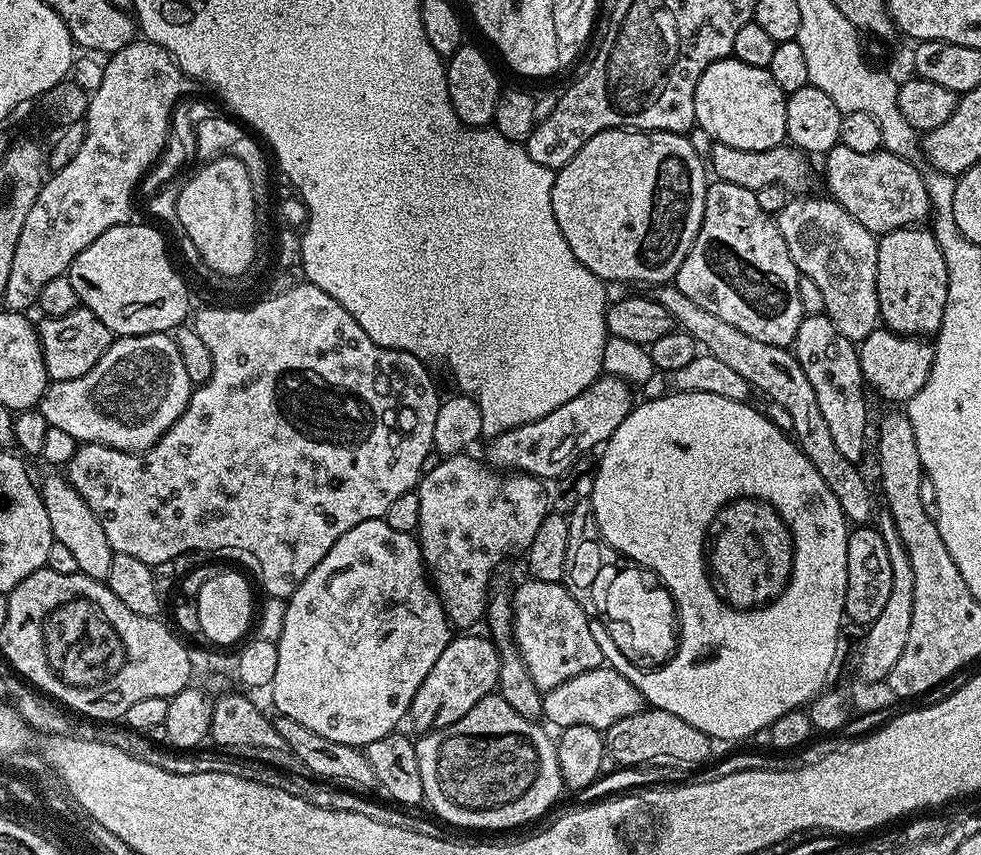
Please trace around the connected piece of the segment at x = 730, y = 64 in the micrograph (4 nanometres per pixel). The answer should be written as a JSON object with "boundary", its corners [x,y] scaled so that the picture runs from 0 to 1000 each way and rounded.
{"boundary":[[[749,68],[728,73],[712,91],[712,101],[707,105],[707,133],[709,150],[723,159],[723,165],[740,171],[748,171],[752,175],[785,175],[796,172],[800,167],[801,152],[801,110],[789,96],[783,81],[773,77],[760,77],[760,73]]]}

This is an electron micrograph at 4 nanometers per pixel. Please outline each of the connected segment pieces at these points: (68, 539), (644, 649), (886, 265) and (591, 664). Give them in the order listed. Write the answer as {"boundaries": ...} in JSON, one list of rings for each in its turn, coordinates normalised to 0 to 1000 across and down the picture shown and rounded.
{"boundaries":[[[[64,556],[49,557],[39,566],[41,581],[47,592],[47,601],[51,601],[51,615],[53,616],[53,630],[63,634],[80,653],[80,662],[86,673],[97,678],[109,680],[112,671],[112,657],[114,656],[114,640],[108,634],[108,620],[104,620],[104,611],[88,592],[84,578],[75,573],[75,568]]],[[[640,662],[633,674],[621,681],[616,697],[614,735],[622,742],[626,756],[649,781],[672,781],[681,775],[693,753],[693,723],[685,691],[668,669],[651,662]]],[[[931,264],[900,273],[895,292],[895,353],[900,382],[916,393],[949,394],[958,387],[966,352],[964,302],[945,265]]],[[[541,676],[535,680],[535,683],[527,685],[526,692],[521,694],[522,745],[525,746],[528,760],[536,774],[536,784],[540,784],[540,793],[544,793],[544,802],[548,802],[551,811],[557,811],[597,784],[613,780],[616,777],[616,766],[614,760],[610,760],[610,751],[606,751],[606,731],[595,717],[596,708],[589,705],[574,682],[548,681]]]]}

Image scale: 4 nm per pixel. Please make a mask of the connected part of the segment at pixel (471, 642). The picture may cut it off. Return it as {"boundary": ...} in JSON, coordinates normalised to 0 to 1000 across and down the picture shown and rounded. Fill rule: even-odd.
{"boundary":[[[469,742],[462,746],[455,760],[451,760],[446,774],[442,774],[442,784],[434,788],[434,798],[426,802],[426,812],[422,812],[422,821],[416,832],[418,847],[420,842],[425,857],[439,856],[467,844],[467,840],[471,840],[471,835],[475,835],[489,818],[506,809],[510,766],[501,747],[481,743],[485,742]]]}

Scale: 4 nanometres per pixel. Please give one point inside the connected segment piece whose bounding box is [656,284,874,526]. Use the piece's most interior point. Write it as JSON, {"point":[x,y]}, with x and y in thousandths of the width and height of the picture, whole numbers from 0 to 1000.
{"point":[789,434]}

